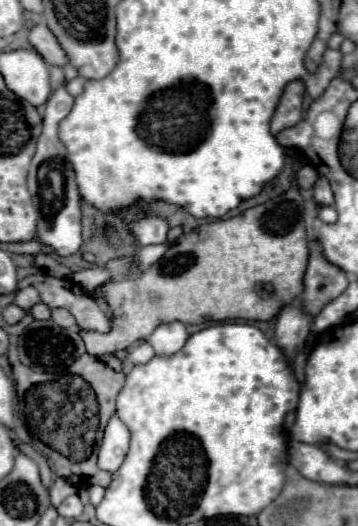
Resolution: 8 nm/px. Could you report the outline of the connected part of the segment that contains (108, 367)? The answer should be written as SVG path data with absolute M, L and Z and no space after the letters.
M84 354L70 366L70 372L80 374L92 386L100 404L100 420L108 422L110 416L116 412L116 394L124 386L120 360L114 360L114 364L106 364L98 356Z

